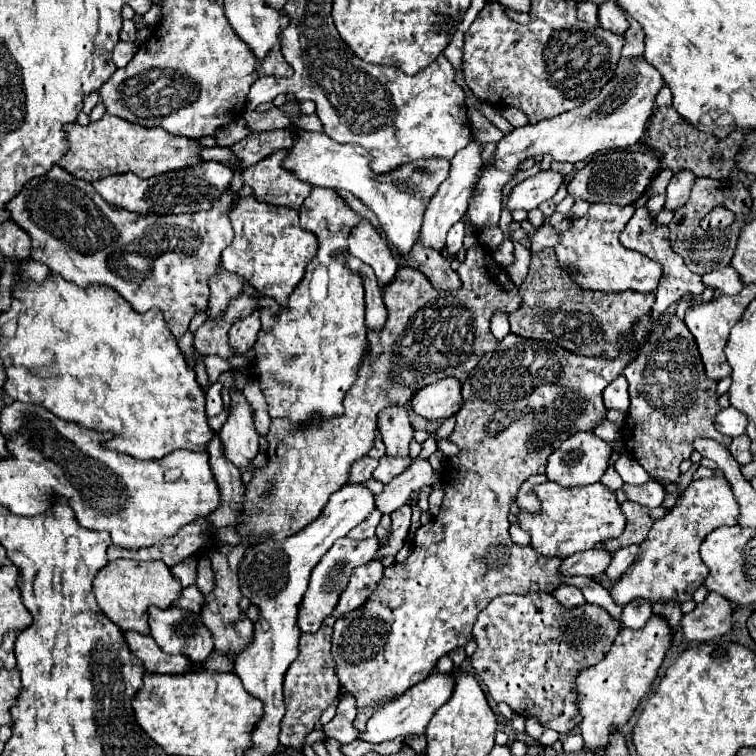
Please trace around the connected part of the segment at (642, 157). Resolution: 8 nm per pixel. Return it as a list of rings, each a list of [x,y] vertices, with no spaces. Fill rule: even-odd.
[[[607,152],[593,156],[585,168],[581,168],[573,180],[567,184],[569,194],[575,200],[585,200],[589,204],[617,204],[627,206],[633,204],[639,196],[645,194],[651,178],[659,170],[659,154],[657,152]]]

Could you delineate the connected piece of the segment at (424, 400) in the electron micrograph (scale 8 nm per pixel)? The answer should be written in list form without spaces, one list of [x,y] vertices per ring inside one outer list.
[[[453,378],[437,380],[425,388],[419,388],[411,400],[413,412],[427,420],[445,420],[455,416],[461,404],[461,384]]]

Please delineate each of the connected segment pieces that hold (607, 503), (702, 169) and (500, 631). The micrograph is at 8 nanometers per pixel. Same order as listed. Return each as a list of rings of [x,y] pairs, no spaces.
[[[545,482],[533,488],[541,510],[539,514],[531,514],[527,510],[519,510],[519,526],[531,534],[531,546],[543,556],[559,556],[569,558],[577,552],[585,552],[597,548],[605,540],[617,538],[625,530],[625,516],[619,508],[615,492],[611,492],[601,482],[581,488],[561,488],[555,482]]]
[[[673,106],[657,108],[655,114],[651,116],[647,124],[647,138],[645,142],[661,152],[661,168],[671,168],[673,172],[679,170],[691,170],[695,176],[705,176],[705,178],[715,178],[723,180],[727,178],[735,168],[735,154],[741,150],[745,142],[745,132],[735,130],[727,138],[719,140],[711,134],[705,134],[693,126],[689,126]]]
[[[531,592],[523,596],[503,594],[491,600],[491,604],[479,614],[475,622],[473,638],[477,642],[477,650],[471,656],[471,662],[497,704],[505,702],[515,714],[525,718],[537,718],[545,728],[557,730],[559,734],[569,734],[581,724],[573,680],[577,678],[577,672],[605,658],[619,630],[621,622],[613,620],[609,612],[595,604],[565,608],[551,594],[545,592]]]

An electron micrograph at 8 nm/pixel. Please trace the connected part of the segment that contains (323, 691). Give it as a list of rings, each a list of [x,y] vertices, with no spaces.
[[[321,626],[315,634],[303,634],[299,638],[299,656],[285,672],[285,684],[283,684],[283,700],[285,700],[285,716],[281,720],[281,744],[289,748],[303,748],[307,734],[315,728],[319,722],[319,716],[327,706],[333,704],[337,698],[341,684],[335,676],[335,664],[331,656],[331,634],[333,628]]]

